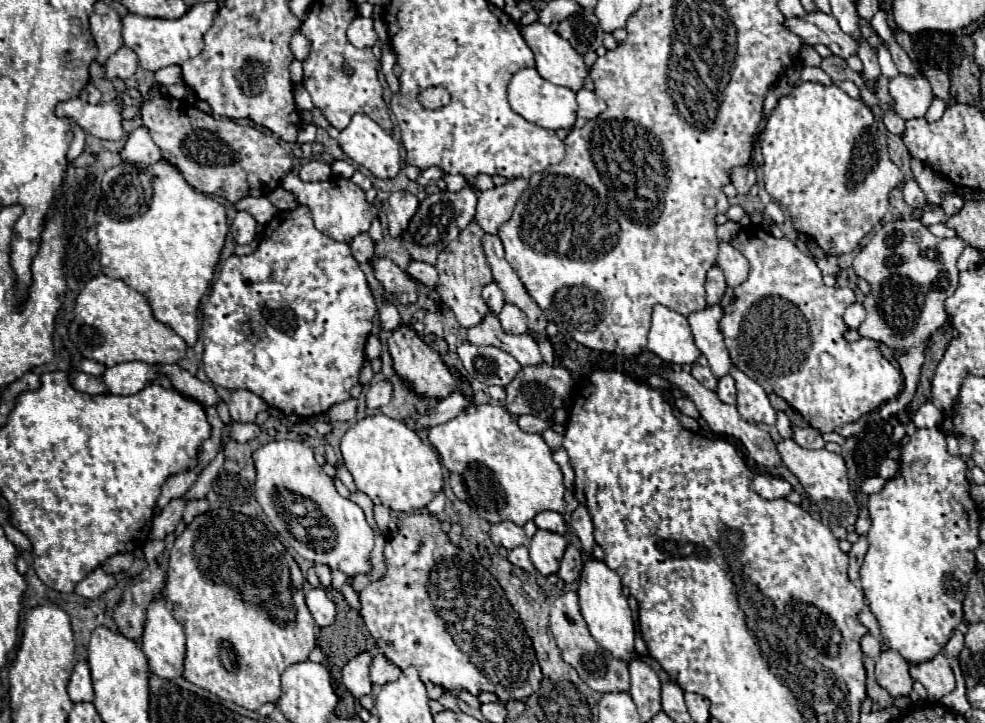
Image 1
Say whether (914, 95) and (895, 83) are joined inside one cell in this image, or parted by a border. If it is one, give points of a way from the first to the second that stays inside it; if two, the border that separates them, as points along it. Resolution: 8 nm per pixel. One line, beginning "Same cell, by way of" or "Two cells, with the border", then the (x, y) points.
Same cell, by way of (905, 87)

